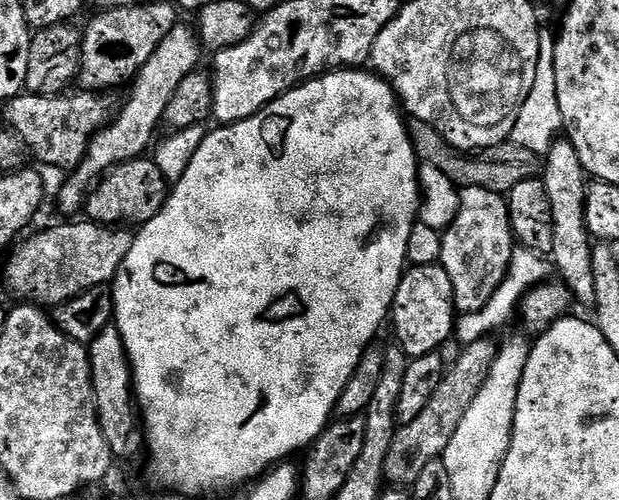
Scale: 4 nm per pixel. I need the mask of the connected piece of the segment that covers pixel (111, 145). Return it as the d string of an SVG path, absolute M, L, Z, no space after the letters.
M180 23L161 39L161 47L153 51L153 59L141 67L139 74L130 82L131 94L123 106L118 106L117 112L108 120L107 124L92 137L78 165L74 166L71 178L59 189L59 209L63 213L75 213L84 208L87 194L103 174L109 172L115 165L126 161L133 161L144 156L152 148L151 139L155 127L163 121L163 115L173 97L173 91L185 75L196 72L200 68L199 53L201 46L199 38L192 26Z

